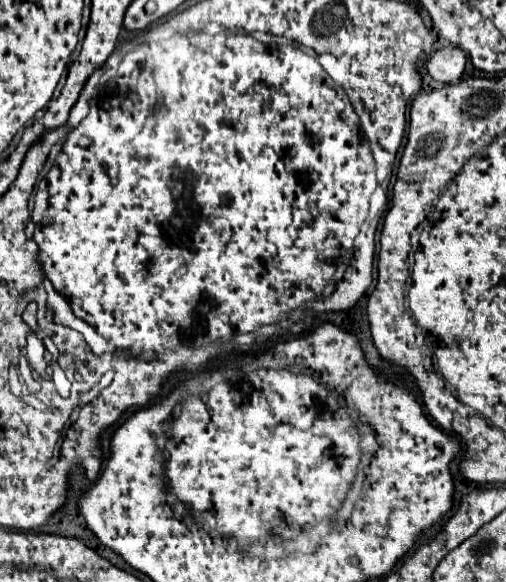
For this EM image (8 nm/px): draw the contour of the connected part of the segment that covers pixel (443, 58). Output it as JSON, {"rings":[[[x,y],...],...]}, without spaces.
{"rings":[[[443,48],[443,50],[437,50],[425,62],[425,68],[435,80],[443,84],[453,84],[453,82],[459,82],[465,70],[465,62],[467,62],[467,56],[461,48]]]}

